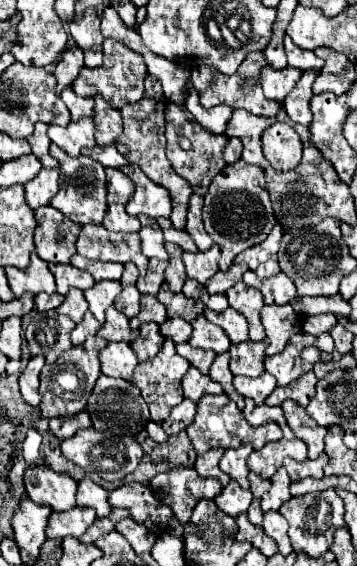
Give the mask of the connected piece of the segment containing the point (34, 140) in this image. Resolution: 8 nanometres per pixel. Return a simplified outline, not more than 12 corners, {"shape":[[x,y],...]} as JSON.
{"shape":[[37,123],[27,137],[33,153],[47,169],[59,167],[49,155],[47,125]]}

